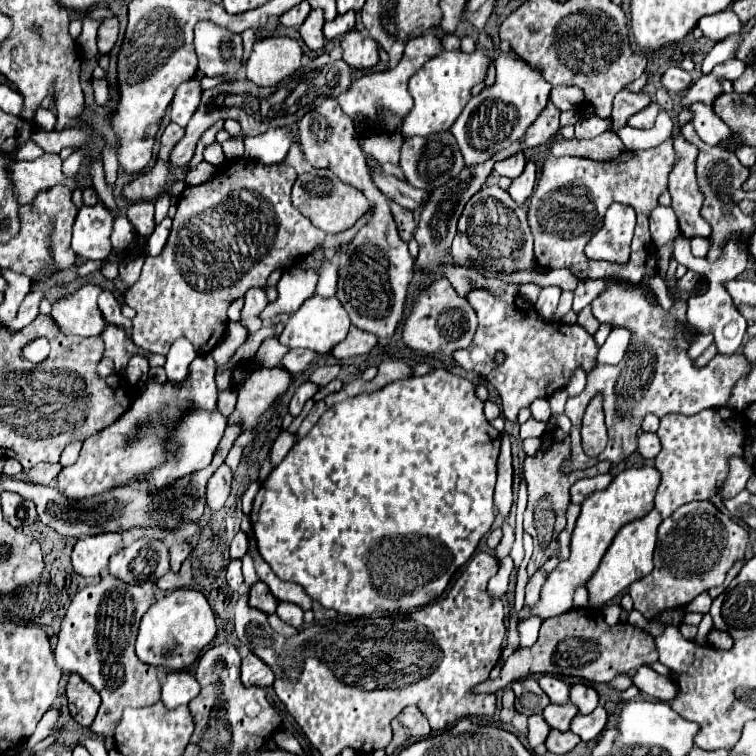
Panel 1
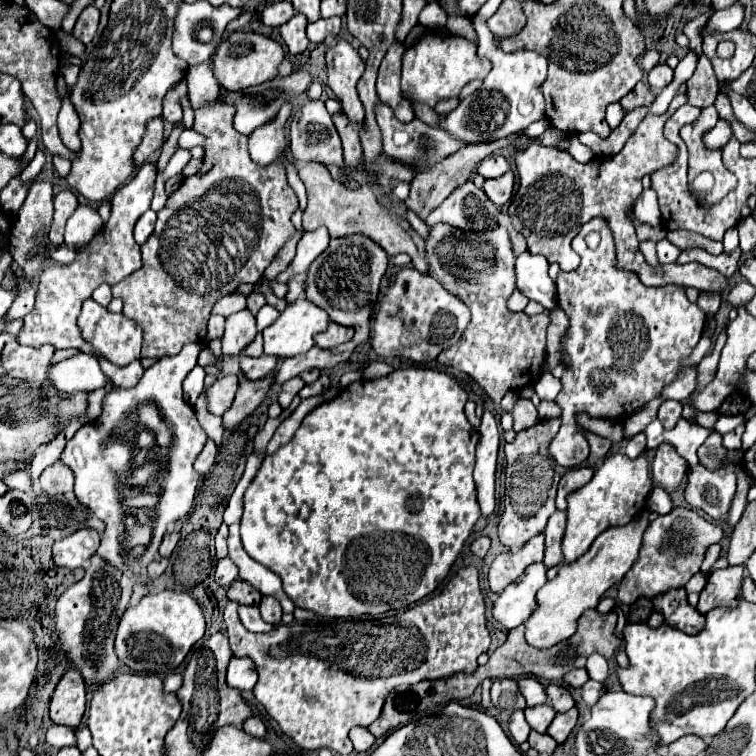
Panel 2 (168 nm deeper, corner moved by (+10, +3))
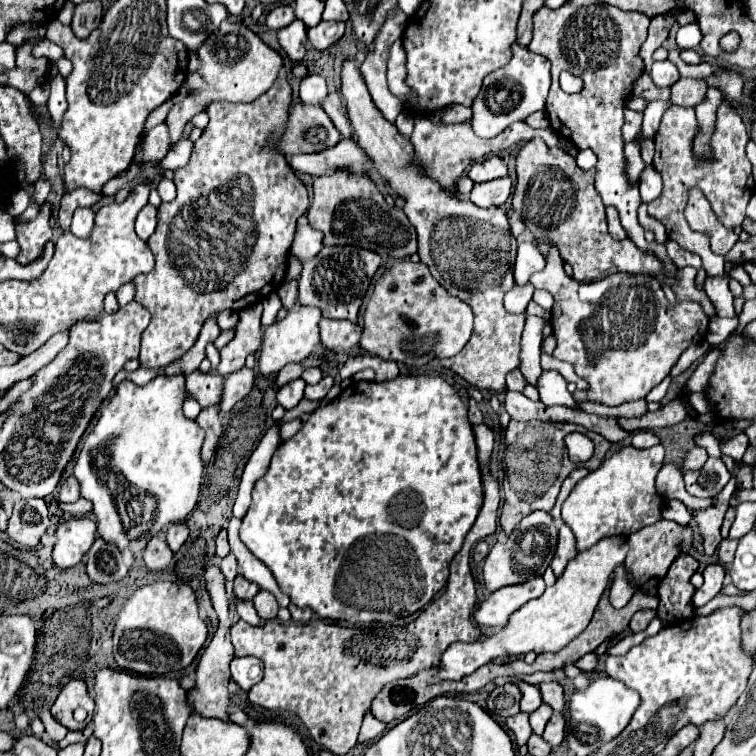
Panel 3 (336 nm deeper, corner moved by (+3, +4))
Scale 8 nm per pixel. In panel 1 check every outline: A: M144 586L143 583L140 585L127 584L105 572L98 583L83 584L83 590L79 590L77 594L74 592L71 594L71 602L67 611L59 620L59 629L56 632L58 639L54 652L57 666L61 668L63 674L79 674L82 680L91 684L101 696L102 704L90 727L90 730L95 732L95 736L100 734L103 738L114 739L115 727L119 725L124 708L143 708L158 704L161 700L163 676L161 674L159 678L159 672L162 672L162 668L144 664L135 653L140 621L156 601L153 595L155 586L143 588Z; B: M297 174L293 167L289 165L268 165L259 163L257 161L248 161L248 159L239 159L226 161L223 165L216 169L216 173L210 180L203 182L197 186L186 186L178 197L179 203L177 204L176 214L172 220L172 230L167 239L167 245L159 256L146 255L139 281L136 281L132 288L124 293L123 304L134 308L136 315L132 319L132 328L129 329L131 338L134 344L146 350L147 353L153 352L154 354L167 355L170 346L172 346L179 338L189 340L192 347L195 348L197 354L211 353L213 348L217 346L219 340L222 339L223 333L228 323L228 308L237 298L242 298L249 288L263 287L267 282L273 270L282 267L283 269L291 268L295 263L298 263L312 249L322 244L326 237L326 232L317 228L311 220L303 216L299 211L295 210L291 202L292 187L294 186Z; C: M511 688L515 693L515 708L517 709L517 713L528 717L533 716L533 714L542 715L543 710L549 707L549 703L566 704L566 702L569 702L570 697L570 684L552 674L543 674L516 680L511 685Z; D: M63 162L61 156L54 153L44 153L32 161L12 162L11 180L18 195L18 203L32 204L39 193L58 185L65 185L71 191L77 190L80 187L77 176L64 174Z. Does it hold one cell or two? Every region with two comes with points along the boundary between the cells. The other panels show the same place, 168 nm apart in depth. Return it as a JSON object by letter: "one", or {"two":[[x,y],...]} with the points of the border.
{"A":"one","B":"one","C":{"two":[[537,676],[538,685],[551,702]]},"D":"one"}

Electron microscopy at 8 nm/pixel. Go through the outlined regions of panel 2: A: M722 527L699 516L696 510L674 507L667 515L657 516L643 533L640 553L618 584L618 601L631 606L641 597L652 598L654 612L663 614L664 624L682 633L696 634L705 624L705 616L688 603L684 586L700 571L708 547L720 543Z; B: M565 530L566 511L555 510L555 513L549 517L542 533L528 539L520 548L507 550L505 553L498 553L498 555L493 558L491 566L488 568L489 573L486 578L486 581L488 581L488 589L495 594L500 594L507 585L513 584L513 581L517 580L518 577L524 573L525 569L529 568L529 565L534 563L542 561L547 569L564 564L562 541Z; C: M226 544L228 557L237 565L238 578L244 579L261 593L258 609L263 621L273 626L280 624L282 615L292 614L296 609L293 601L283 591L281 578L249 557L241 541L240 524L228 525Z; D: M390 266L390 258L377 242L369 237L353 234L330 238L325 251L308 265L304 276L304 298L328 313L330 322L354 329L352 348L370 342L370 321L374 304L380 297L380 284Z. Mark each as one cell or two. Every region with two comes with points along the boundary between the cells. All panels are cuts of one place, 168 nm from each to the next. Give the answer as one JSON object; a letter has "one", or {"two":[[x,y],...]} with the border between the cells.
{"A":{"two":[[683,587],[670,588],[667,591],[659,592],[652,598]]},"B":{"two":[[542,533],[544,545],[542,561]]},"C":{"two":[[262,596],[272,596],[284,613]]},"D":"one"}

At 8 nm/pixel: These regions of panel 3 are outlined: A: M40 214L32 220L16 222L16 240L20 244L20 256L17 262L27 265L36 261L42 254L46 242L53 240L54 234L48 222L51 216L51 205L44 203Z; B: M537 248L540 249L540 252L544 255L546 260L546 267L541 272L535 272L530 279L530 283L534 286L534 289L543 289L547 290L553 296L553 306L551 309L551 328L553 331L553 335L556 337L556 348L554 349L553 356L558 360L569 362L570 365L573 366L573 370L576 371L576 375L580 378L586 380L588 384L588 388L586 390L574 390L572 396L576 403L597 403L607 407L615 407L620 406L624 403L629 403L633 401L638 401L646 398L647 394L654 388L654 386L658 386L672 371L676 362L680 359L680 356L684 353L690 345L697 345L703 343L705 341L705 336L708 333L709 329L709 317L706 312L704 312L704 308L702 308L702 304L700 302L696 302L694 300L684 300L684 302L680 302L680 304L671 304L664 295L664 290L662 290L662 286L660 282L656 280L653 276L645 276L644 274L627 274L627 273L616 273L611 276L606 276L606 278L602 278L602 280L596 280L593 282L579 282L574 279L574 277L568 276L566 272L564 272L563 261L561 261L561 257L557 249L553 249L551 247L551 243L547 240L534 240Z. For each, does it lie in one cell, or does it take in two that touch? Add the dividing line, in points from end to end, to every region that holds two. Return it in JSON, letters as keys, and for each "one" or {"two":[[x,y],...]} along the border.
{"A":"one","B":"one"}

